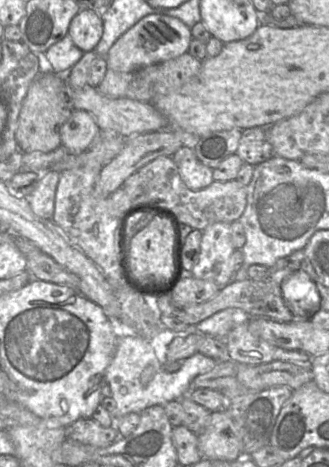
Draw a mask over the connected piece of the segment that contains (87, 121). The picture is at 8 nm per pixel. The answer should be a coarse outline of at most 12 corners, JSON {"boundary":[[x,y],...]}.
{"boundary":[[74,109],[60,128],[61,145],[81,154],[100,128],[91,114]]}

